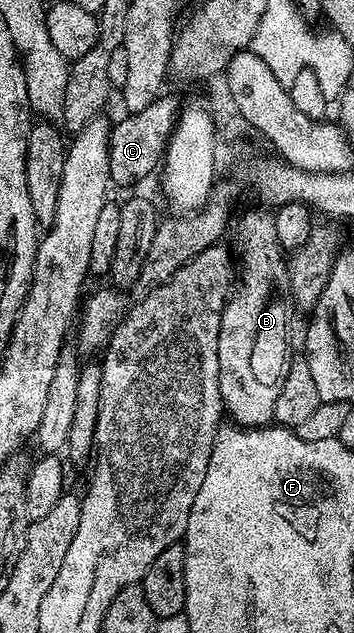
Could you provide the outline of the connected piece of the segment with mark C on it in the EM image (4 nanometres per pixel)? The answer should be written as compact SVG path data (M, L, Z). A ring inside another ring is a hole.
M160 94L159 98L153 100L145 109L124 114L124 119L112 126L109 137L109 173L112 184L120 183L121 186L127 187L130 183L160 170L163 153L175 131L181 110L178 97L167 94Z

